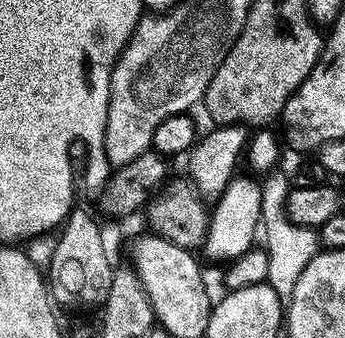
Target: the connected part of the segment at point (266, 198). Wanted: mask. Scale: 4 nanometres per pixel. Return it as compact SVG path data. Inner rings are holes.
M272 174L267 177L268 184L263 185L262 194L262 226L264 229L264 238L266 234L266 251L270 260L270 274L266 281L270 287L274 290L278 290L278 294L285 298L291 298L294 294L294 290L298 286L298 278L302 278L302 274L306 272L306 267L309 266L310 262L320 252L319 235L310 228L300 227L293 223L292 220L288 219L287 204L289 200L289 194L292 190L291 179L287 178L286 175Z

